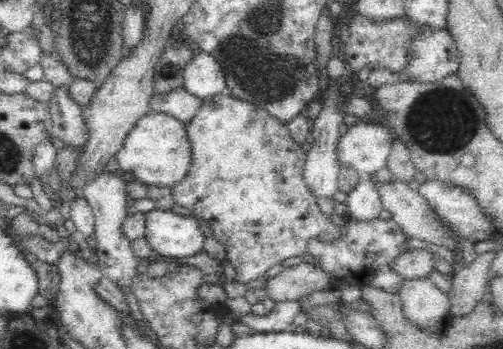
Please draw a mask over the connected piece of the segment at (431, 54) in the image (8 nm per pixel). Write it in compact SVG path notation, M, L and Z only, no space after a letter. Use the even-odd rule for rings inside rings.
M422 26L422 36L415 40L415 59L399 74L397 80L434 82L459 69L458 47L448 29Z

